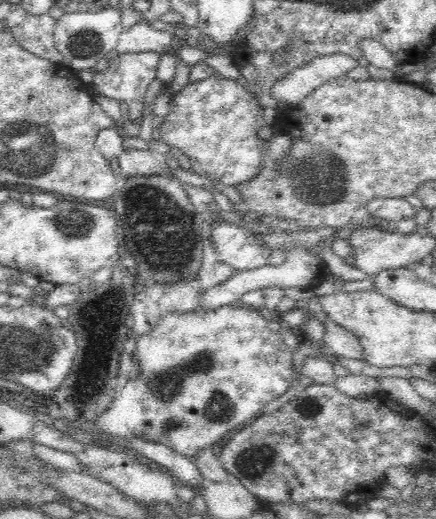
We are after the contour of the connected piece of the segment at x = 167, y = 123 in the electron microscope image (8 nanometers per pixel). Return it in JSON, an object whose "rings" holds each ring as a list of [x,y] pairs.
{"rings":[[[215,72],[203,80],[187,83],[170,102],[169,113],[158,121],[156,136],[167,143],[174,152],[189,157],[191,171],[219,181],[227,187],[235,187],[254,178],[267,159],[267,141],[257,136],[257,131],[265,125],[261,106],[256,98],[235,80],[229,80]]]}

